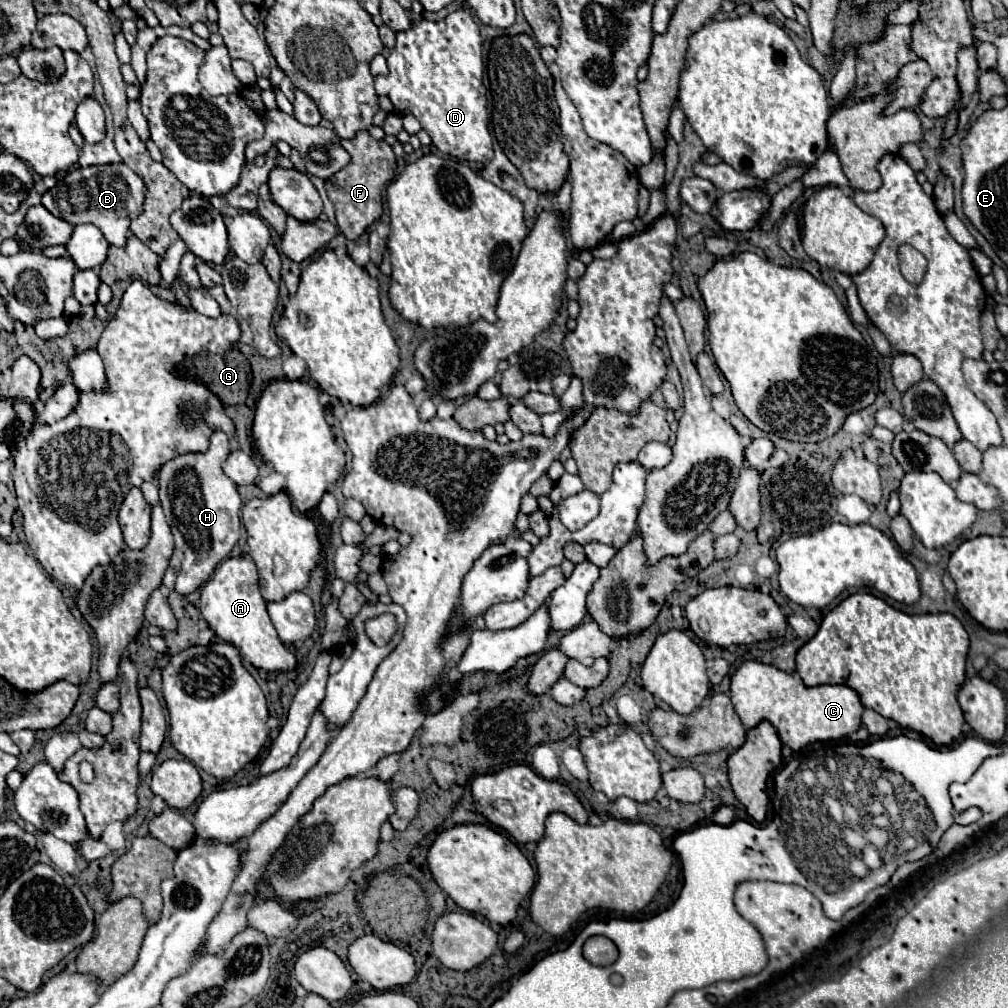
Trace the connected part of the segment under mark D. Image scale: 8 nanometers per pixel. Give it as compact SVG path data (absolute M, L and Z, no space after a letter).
M467 11L449 13L443 21L419 21L411 25L409 31L397 33L397 43L387 57L389 75L379 75L374 87L377 95L387 96L393 101L397 115L413 115L421 123L421 127L433 139L433 145L447 155L453 155L463 161L487 163L493 155L493 143L489 133L489 106L487 90L483 87L485 69L482 56L482 37L479 25Z

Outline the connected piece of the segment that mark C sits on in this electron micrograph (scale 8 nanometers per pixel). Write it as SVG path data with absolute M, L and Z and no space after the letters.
M745 661L731 677L731 701L741 723L751 729L761 721L769 721L783 745L799 751L815 741L843 739L861 727L863 703L859 695L847 685L819 685L805 687L799 677L793 677L773 665L759 661Z

